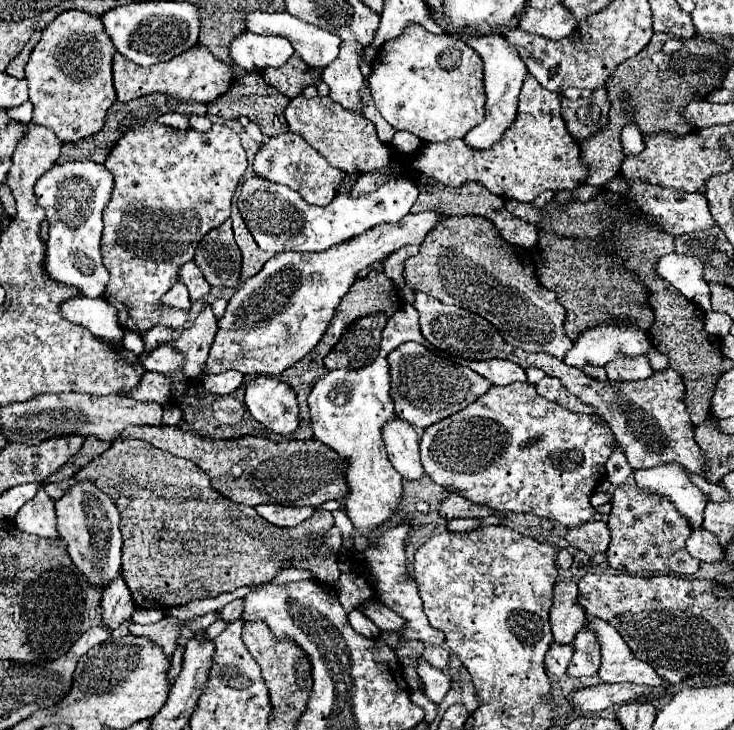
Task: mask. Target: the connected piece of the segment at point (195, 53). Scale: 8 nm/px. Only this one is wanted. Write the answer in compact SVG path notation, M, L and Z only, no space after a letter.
M194 44L194 48L188 48L186 52L182 52L182 56L176 56L174 60L154 64L148 68L142 68L138 64L134 64L132 60L124 58L122 54L116 54L112 70L114 88L117 100L120 102L130 102L140 96L160 92L160 94L172 96L174 100L182 100L182 102L194 100L200 104L210 104L212 100L226 94L232 86L230 66L220 62L218 58L214 58L214 54L202 44Z

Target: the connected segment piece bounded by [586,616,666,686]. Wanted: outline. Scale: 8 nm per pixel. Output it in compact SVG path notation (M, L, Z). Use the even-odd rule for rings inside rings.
M586 616L586 618L588 618L588 626L592 626L592 630L598 634L600 652L602 652L602 664L598 676L602 678L602 682L610 682L610 684L632 682L644 686L660 686L666 682L662 676L658 676L658 672L650 664L634 656L634 652L628 648L628 644L622 640L622 636L616 632L614 626L594 616Z

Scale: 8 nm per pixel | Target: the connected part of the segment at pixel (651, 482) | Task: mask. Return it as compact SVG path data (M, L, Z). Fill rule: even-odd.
M664 464L650 470L636 470L636 486L644 492L668 498L682 516L686 516L690 528L700 528L708 498L690 478L678 468L678 464Z

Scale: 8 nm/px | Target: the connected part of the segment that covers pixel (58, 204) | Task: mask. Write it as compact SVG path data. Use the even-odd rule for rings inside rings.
M68 162L52 166L34 186L38 204L46 210L50 238L46 242L44 270L52 282L74 286L86 296L100 296L106 286L106 268L100 256L102 210L112 196L112 172L96 162Z

